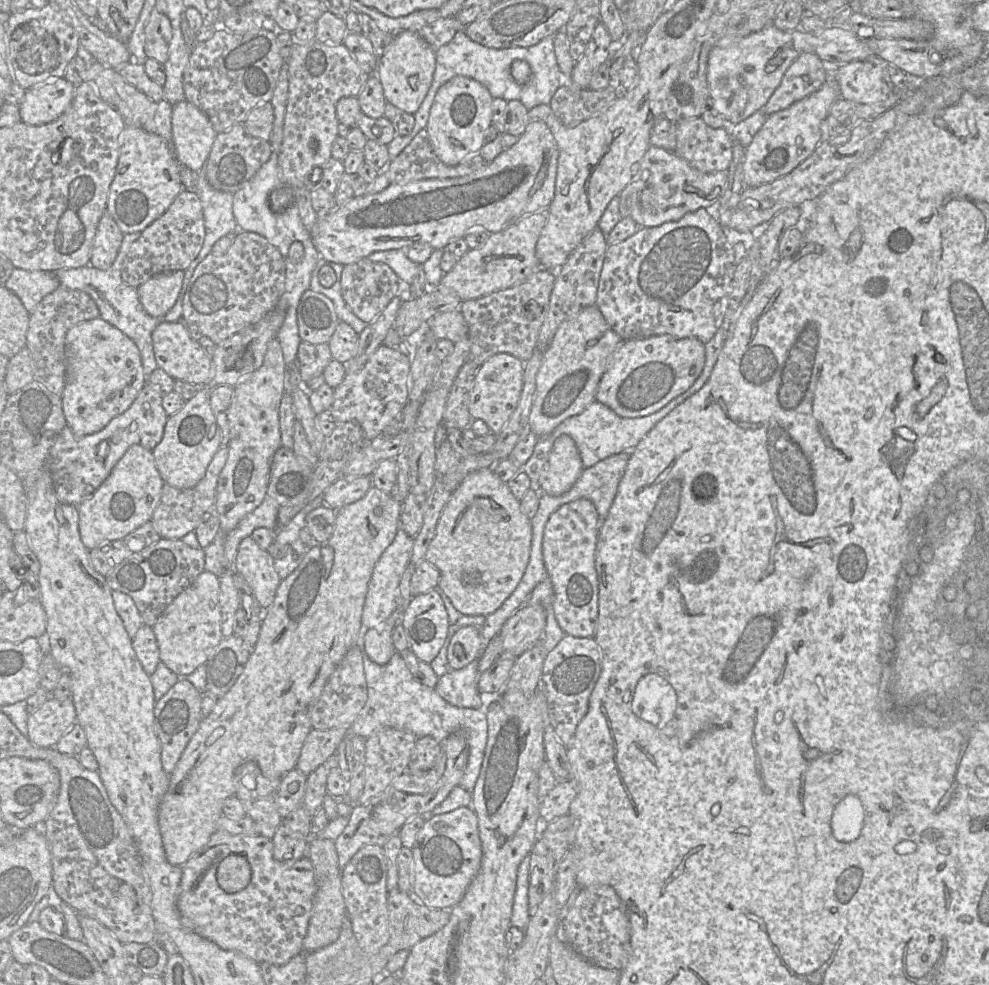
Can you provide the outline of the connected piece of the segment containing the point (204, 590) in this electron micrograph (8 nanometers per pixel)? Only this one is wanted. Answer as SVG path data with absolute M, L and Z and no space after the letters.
M204 571L162 612L151 627L159 647L160 661L178 676L189 675L204 664L222 638L220 580Z

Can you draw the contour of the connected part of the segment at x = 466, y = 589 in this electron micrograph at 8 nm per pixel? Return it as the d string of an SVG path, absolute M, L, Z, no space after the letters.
M489 467L480 469L469 474L455 489L446 503L436 527L436 534L431 541L426 552L425 560L430 562L440 572L438 588L449 598L452 605L463 615L488 616L495 612L505 600L515 591L519 585L527 565L529 563L532 550L532 519L528 518L521 510L520 500L517 499L508 487L507 482L503 481Z

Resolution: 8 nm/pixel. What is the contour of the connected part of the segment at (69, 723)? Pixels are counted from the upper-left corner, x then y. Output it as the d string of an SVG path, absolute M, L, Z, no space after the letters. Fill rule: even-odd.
M49 698L27 721L27 738L40 748L54 748L61 737L76 724L76 711L71 698Z

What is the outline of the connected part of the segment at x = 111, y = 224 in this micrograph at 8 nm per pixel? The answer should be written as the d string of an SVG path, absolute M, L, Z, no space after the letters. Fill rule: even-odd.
M105 211L97 225L89 264L100 270L109 268L116 259L123 236L115 220Z

